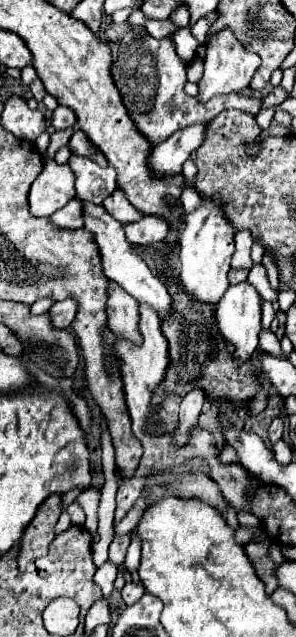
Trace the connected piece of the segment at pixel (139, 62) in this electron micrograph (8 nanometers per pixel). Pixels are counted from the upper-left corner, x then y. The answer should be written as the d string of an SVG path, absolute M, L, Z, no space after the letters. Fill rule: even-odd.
M128 31L118 45L120 47L112 65L112 75L124 103L128 105L130 115L134 117L136 127L140 129L140 133L146 135L146 139L150 139L150 143L160 143L168 139L174 131L184 129L192 123L210 121L226 109L240 109L248 113L260 113L262 109L262 99L256 99L254 95L216 95L208 103L200 103L194 97L186 95L186 63L176 55L176 45L168 37L154 39L146 31Z

